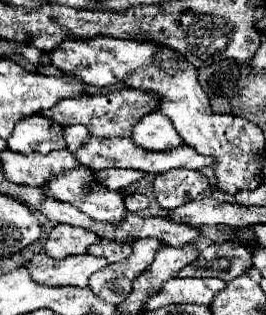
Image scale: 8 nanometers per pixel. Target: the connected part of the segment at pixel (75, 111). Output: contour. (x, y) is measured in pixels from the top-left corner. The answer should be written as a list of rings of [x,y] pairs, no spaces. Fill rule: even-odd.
[[[121,89],[121,91],[111,91],[103,95],[87,95],[87,97],[77,97],[77,99],[63,99],[49,111],[41,111],[41,115],[53,119],[61,127],[69,127],[75,123],[81,123],[89,129],[93,137],[99,139],[111,139],[111,137],[129,137],[133,123],[141,119],[143,115],[155,111],[157,107],[157,97],[153,95],[143,95],[143,91],[137,89]]]

